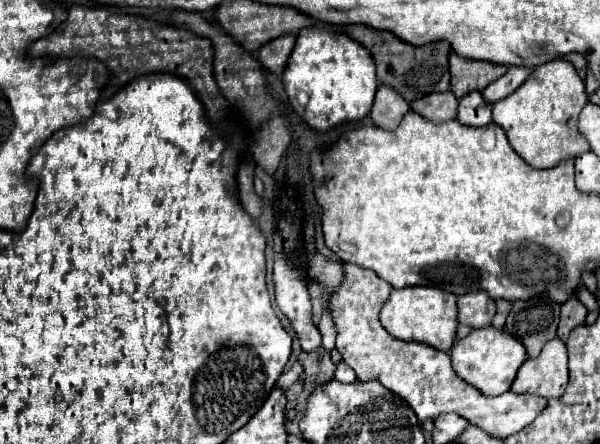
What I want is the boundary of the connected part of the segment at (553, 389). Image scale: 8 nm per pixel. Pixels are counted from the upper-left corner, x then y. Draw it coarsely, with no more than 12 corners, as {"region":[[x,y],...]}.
{"region":[[556,337],[528,359],[512,391],[560,397],[568,385],[566,345]]}

